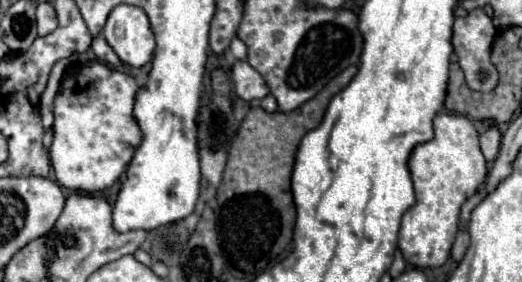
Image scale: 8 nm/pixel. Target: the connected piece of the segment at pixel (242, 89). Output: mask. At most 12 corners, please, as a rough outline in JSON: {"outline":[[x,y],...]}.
{"outline":[[248,62],[230,68],[236,96],[246,102],[268,94],[264,78]]}

